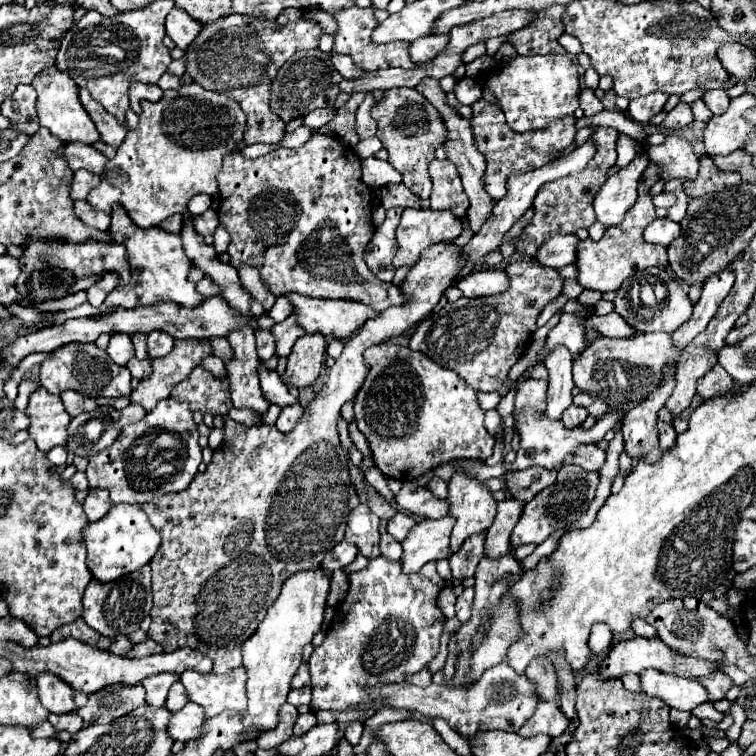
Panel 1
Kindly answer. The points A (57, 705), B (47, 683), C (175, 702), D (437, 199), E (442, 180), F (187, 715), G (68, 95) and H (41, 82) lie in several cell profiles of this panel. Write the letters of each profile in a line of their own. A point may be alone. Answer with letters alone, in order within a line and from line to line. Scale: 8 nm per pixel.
A B
C
D E
F
G H

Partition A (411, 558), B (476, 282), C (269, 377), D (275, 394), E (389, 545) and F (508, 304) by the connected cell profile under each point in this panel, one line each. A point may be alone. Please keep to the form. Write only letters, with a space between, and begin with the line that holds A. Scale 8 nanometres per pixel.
A
B
C D
E
F

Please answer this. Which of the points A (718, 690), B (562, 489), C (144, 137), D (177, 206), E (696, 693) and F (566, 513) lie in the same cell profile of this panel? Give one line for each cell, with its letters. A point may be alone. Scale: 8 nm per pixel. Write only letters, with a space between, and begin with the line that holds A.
A
B F
C D
E

